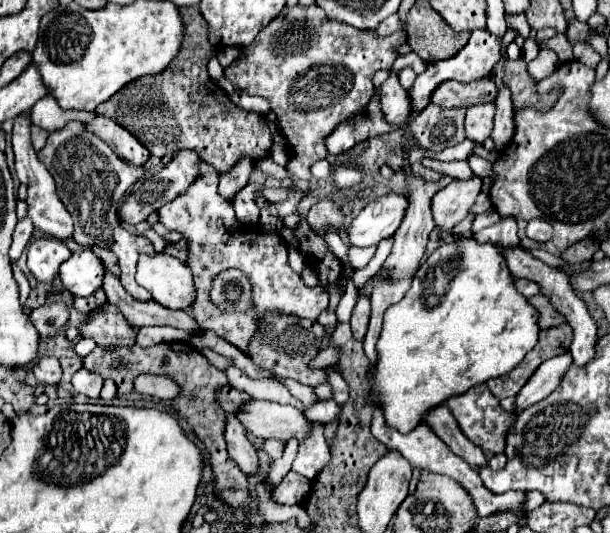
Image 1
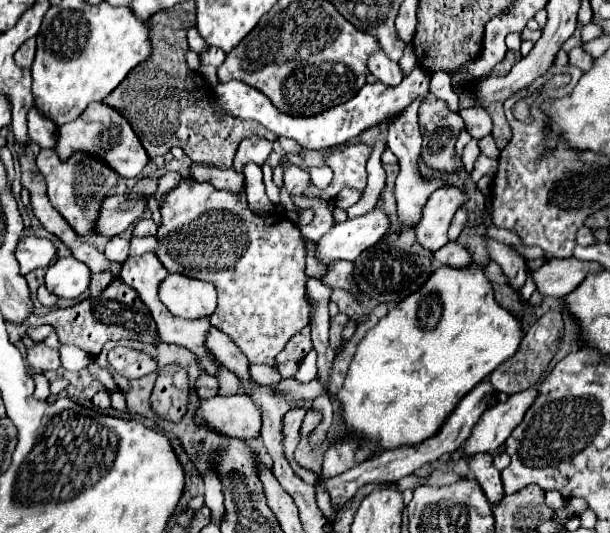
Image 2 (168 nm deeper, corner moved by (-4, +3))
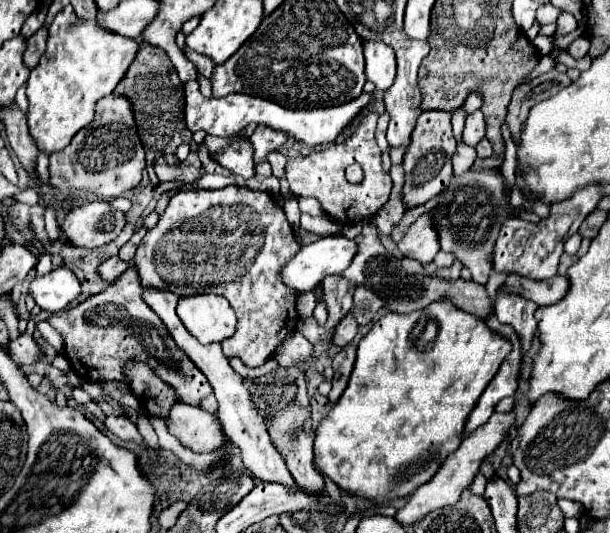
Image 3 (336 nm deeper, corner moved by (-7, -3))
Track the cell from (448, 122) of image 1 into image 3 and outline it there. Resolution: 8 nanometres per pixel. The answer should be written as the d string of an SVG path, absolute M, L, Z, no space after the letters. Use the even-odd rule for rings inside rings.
M423 111L417 119L415 131L411 135L411 149L405 153L403 169L405 169L405 187L403 201L405 205L417 207L439 195L447 189L453 177L453 155L455 155L455 139L451 133L451 113L447 111Z

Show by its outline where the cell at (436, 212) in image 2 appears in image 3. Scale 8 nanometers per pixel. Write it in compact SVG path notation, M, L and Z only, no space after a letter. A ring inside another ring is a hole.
M433 209L423 213L407 231L403 241L399 241L399 251L405 257L417 259L421 263L431 263L437 251L441 249L439 245L439 235L433 223Z

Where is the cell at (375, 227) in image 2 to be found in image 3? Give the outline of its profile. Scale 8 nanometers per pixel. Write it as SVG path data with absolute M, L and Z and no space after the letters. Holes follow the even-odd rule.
M345 235L321 237L319 241L301 247L299 255L283 269L283 283L291 289L313 291L327 275L343 273L357 253L357 243Z

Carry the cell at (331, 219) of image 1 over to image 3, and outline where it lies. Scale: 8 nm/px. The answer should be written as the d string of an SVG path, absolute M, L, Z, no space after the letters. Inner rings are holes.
M271 151L269 157L267 157L267 161L269 161L271 167L273 167L273 175L279 177L279 179L283 179L283 177L285 177L285 163L287 163L287 157L281 155L279 151Z

